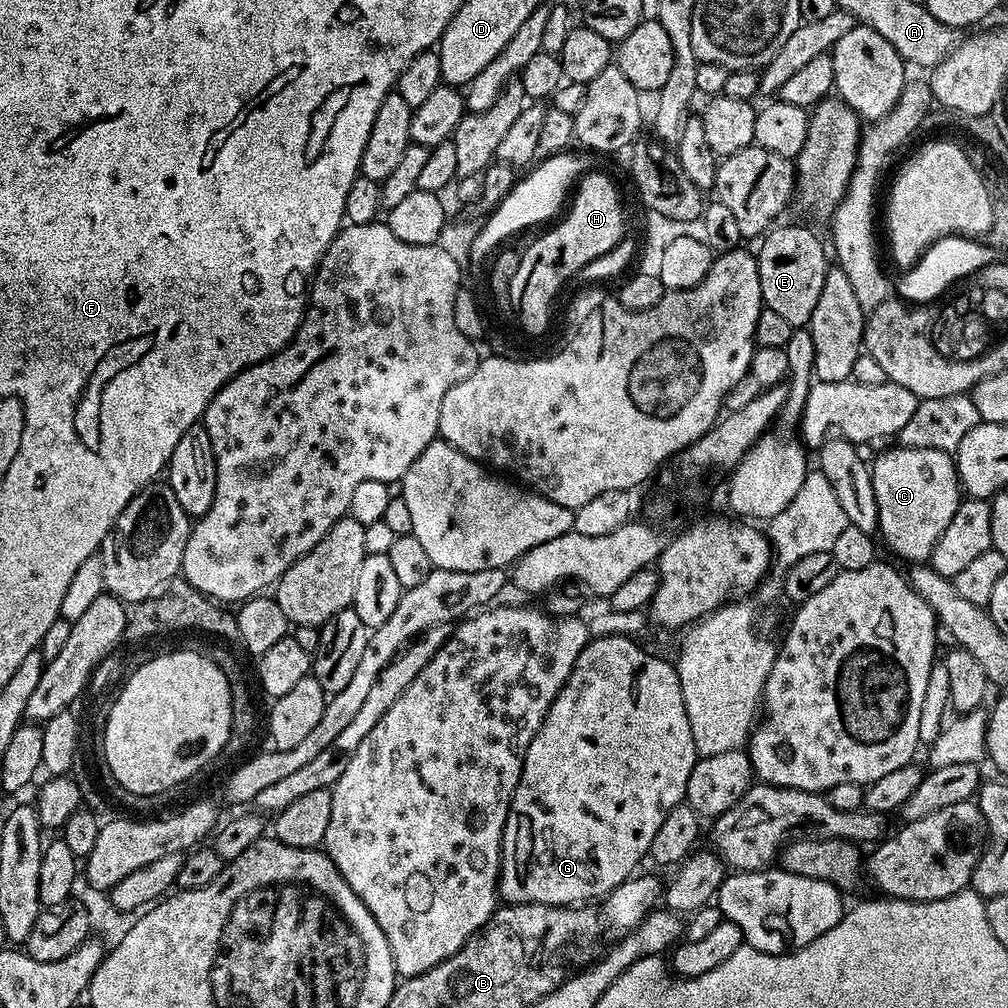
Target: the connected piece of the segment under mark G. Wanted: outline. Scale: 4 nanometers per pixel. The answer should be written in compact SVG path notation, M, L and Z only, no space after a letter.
M628 634L622 636L597 636L589 639L588 645L582 650L582 654L578 654L578 662L574 662L574 670L570 670L570 678L566 678L562 690L558 690L558 694L554 698L554 702L550 706L550 710L546 714L542 726L534 734L534 738L526 750L522 774L518 778L518 786L512 795L510 810L506 814L506 826L504 827L502 846L500 847L500 883L498 885L498 896L504 904L554 904L557 906L576 906L581 902L592 902L597 898L607 896L608 893L615 890L622 881L629 879L629 877L639 869L636 867L639 866L640 859L645 859L645 857L648 856L648 847L650 846L650 842L654 842L654 834L658 830L658 826L662 826L662 818L666 818L666 814L670 814L670 810L673 806L681 803L681 801L687 797L690 770L694 770L698 759L698 753L694 746L694 734L690 730L690 718L686 718L686 702L682 698L682 686L680 685L680 679L676 673L676 665L671 659L663 660L662 657L655 656L654 653L647 652L644 648L639 648L632 640L635 639Z

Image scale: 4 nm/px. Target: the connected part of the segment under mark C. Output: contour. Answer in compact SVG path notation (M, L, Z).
M894 446L870 464L874 498L878 502L878 536L896 556L912 562L928 562L946 526L958 510L962 485L956 474L956 461L938 449Z

